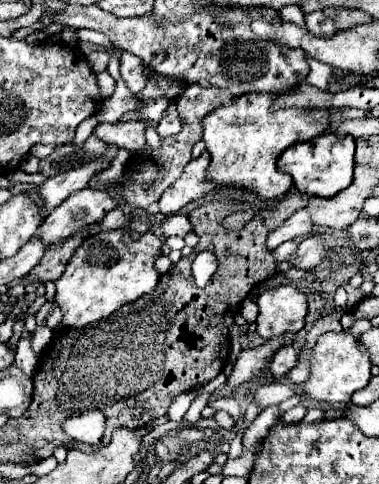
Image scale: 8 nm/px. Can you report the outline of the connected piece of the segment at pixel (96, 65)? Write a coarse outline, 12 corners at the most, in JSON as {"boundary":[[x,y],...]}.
{"boundary":[[106,51],[88,55],[88,65],[94,73],[108,67],[110,55]]}

